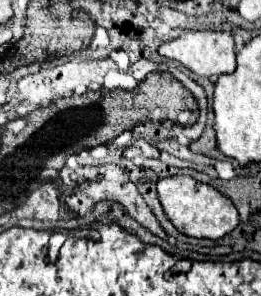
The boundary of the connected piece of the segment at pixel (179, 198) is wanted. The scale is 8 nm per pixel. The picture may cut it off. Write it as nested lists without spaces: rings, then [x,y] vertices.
[[[169,176],[169,178],[159,180],[157,194],[159,194],[159,200],[163,204],[167,218],[175,224],[179,232],[187,236],[219,240],[231,230],[235,230],[239,224],[239,212],[235,204],[213,186],[197,182],[191,176]]]

